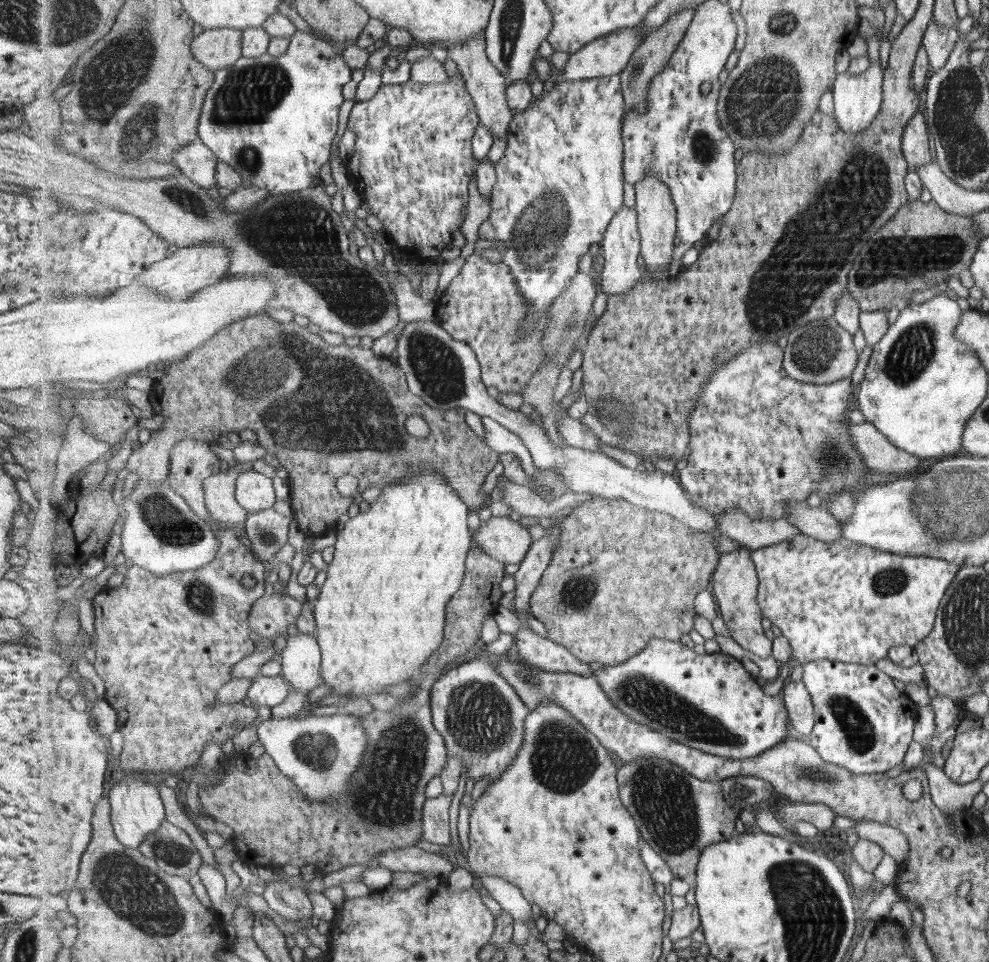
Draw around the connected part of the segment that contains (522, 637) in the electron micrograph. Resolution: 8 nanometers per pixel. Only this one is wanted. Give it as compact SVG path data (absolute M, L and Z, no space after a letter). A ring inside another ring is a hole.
M521 624L515 634L518 659L534 668L549 672L575 673L586 677L595 677L591 664L580 660L565 646L549 638L538 636L527 626Z

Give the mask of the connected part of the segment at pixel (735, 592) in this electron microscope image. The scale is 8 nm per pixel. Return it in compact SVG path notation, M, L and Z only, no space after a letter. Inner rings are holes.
M744 547L722 555L719 566L712 576L712 593L718 616L723 619L731 634L733 642L739 643L746 651L760 658L770 658L773 654L773 642L765 636L765 628L761 626L762 606L758 602L758 587L760 580L757 566L751 558L751 548Z

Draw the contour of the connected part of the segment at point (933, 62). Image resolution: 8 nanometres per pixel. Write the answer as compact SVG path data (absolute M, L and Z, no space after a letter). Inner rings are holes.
M931 22L923 33L923 49L927 57L930 71L939 70L949 56L960 33L955 27L939 26L937 22Z

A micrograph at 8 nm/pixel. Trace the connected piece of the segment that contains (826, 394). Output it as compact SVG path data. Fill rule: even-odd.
M776 342L753 344L747 349L743 349L733 359L729 359L727 363L723 363L719 369L715 369L711 373L709 381L704 384L701 395L697 399L695 411L689 413L689 428L691 428L690 452L687 464L680 470L680 483L685 492L691 497L691 500L694 503L697 502L696 505L698 507L708 510L714 515L725 514L725 512L731 512L733 508L739 508L745 514L749 514L753 520L777 520L787 515L787 506L791 502L805 501L815 492L820 494L821 506L824 506L824 503L829 502L831 498L835 498L837 494L842 494L843 492L857 494L865 486L863 480L867 478L867 474L872 472L867 467L859 447L853 443L853 437L849 433L850 422L848 415L850 409L852 409L849 396L851 396L851 390L854 390L851 377L832 384L803 383L788 375L784 367L784 354L784 348L781 348Z

